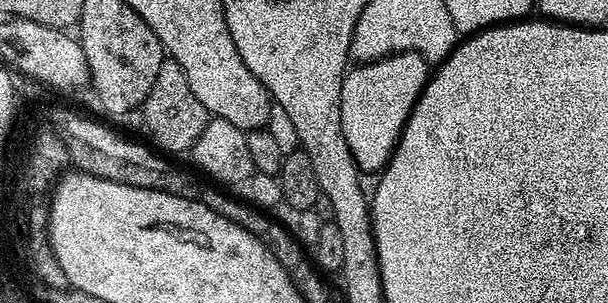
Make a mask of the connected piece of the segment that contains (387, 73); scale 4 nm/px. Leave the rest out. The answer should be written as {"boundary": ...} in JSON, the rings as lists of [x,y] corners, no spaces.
{"boundary":[[[397,52],[383,59],[366,61],[346,73],[340,88],[340,126],[358,171],[378,173],[392,159],[401,132],[430,74],[428,61],[417,52]]]}

